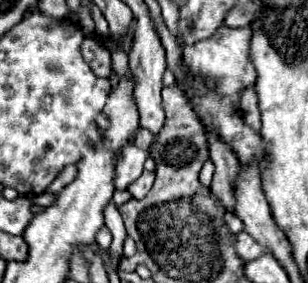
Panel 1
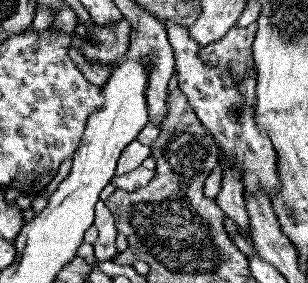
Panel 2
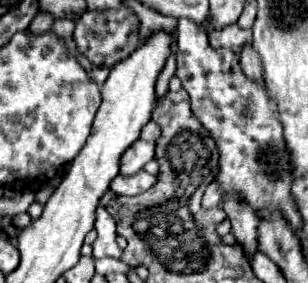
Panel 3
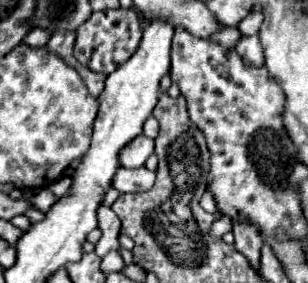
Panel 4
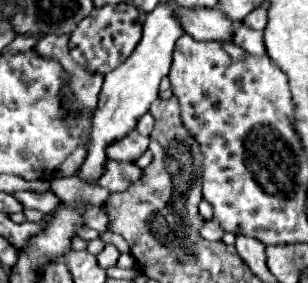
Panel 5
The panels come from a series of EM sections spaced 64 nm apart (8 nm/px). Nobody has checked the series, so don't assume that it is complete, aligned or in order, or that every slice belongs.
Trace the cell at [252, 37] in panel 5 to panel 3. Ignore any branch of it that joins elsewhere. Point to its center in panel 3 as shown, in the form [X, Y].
[251, 64]

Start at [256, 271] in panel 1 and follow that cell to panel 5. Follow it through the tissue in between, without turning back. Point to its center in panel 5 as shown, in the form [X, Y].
[285, 261]

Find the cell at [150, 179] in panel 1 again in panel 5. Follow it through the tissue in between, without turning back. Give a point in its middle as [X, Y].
[120, 177]

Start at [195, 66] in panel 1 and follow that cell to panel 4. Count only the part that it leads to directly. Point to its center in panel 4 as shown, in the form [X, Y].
[229, 36]

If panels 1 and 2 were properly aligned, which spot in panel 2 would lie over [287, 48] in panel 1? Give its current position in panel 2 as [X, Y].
[286, 39]

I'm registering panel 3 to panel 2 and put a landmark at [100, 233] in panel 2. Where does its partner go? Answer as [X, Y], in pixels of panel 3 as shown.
[100, 235]

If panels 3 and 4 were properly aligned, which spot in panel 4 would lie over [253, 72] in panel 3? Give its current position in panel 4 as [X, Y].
[250, 72]

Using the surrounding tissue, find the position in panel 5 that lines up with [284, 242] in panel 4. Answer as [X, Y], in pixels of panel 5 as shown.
[286, 240]

